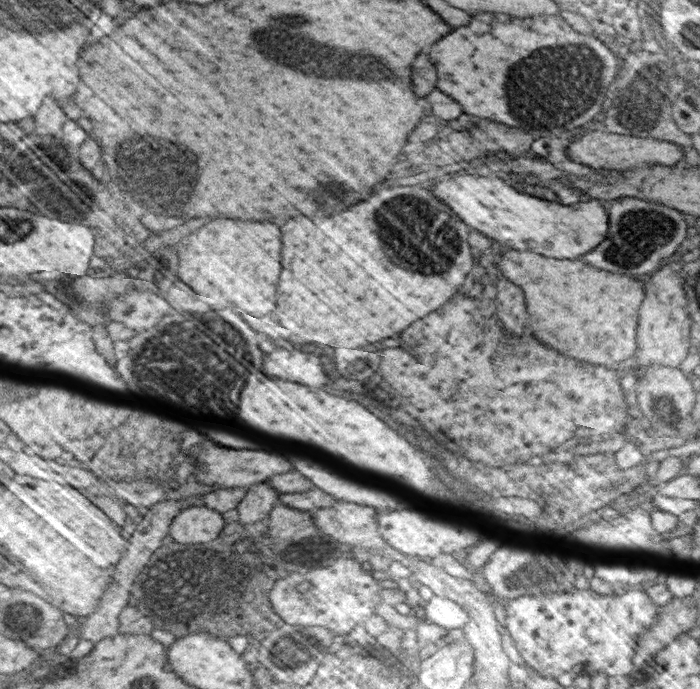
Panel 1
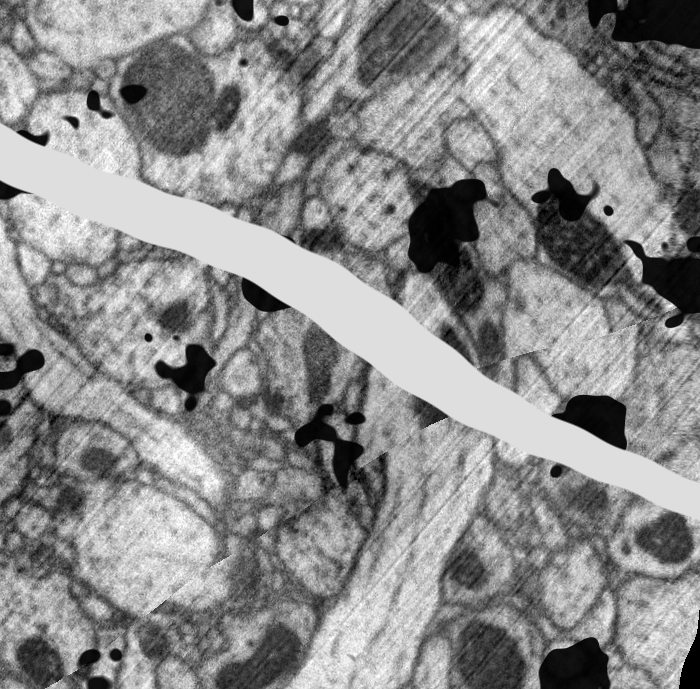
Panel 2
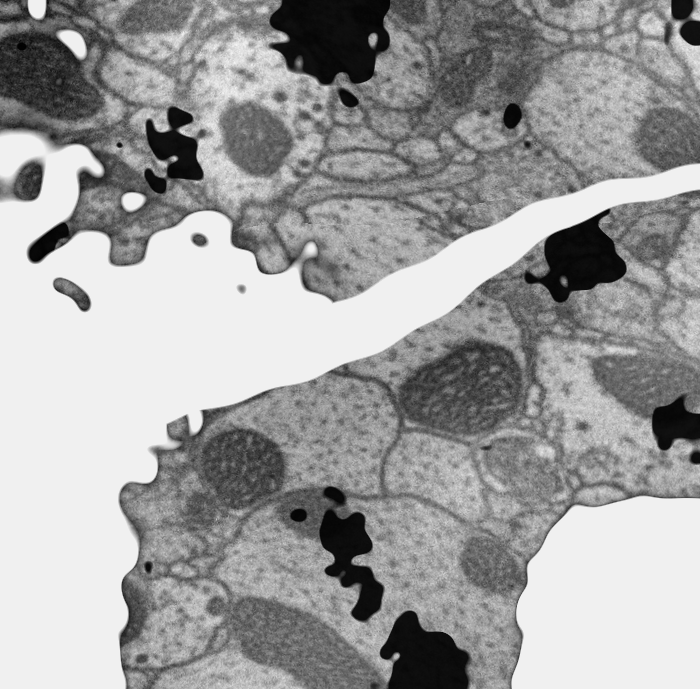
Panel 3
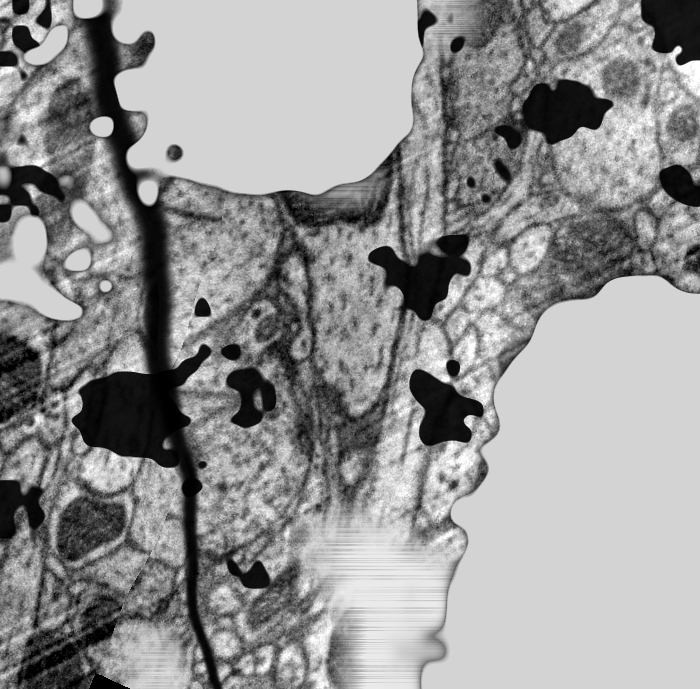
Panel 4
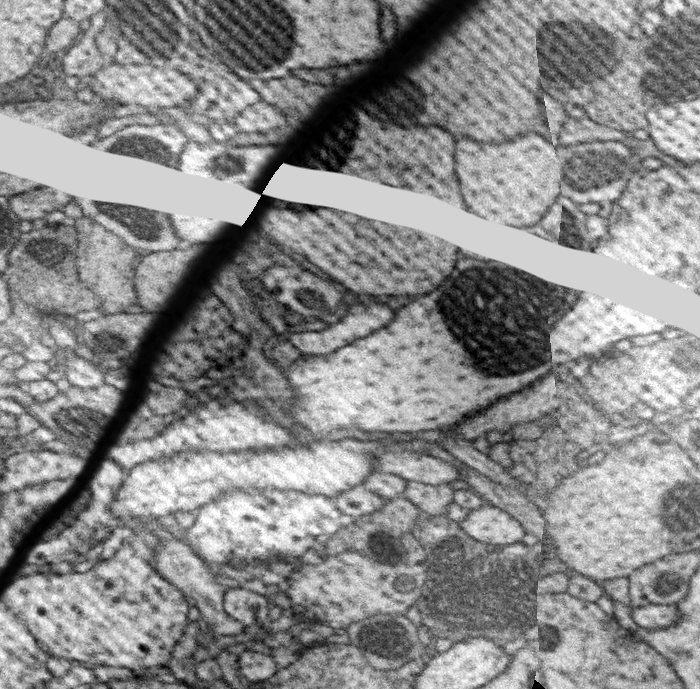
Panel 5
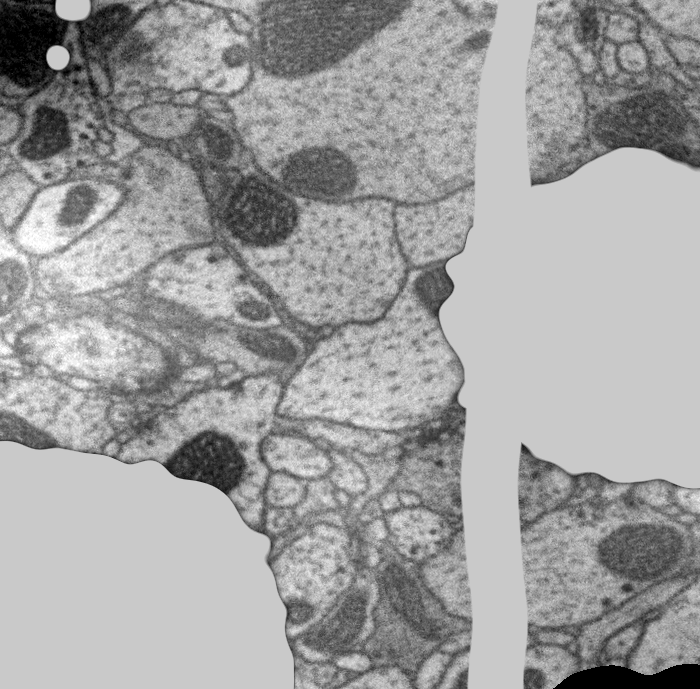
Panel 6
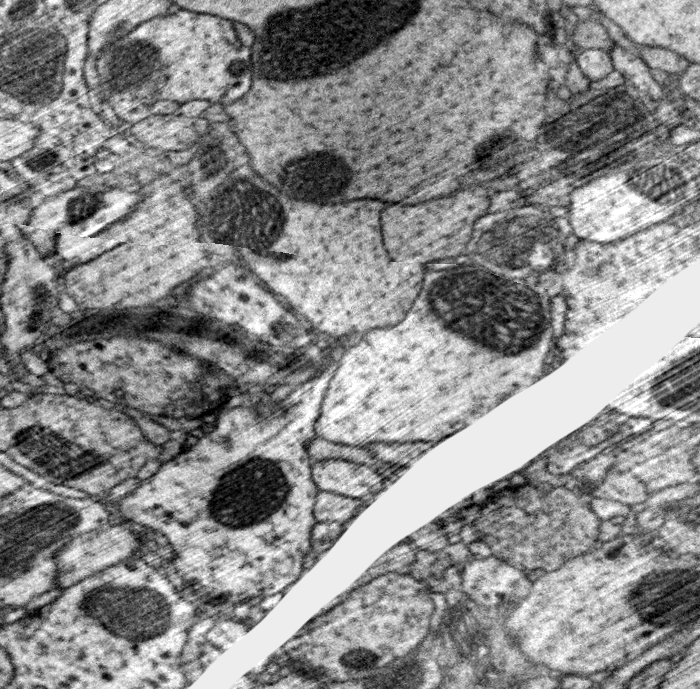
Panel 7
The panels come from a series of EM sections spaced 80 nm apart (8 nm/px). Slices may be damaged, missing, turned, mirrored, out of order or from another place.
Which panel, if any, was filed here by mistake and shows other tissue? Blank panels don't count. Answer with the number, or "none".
2

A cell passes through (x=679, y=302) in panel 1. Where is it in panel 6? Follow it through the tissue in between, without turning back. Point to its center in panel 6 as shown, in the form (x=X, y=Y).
(x=9, y=196)

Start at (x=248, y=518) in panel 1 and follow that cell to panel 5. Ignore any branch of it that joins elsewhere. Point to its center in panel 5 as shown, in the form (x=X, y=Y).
(x=431, y=499)

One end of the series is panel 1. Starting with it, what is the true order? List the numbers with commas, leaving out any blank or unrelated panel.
1, 4, 5, 3, 7, 6

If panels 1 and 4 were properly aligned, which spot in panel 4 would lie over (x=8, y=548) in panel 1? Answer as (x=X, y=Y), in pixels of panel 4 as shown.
(x=626, y=77)

